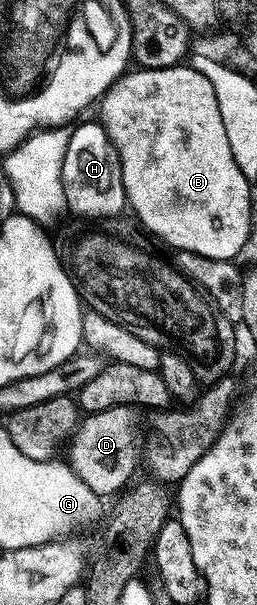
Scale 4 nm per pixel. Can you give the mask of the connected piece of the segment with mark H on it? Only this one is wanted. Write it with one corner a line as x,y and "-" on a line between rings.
79,122
71,128
69,146
65,150
63,173
64,198
66,207
79,216
88,216
91,222
102,222
120,215
122,208
128,207
123,175
119,165
119,155
103,129
102,123
83,124

